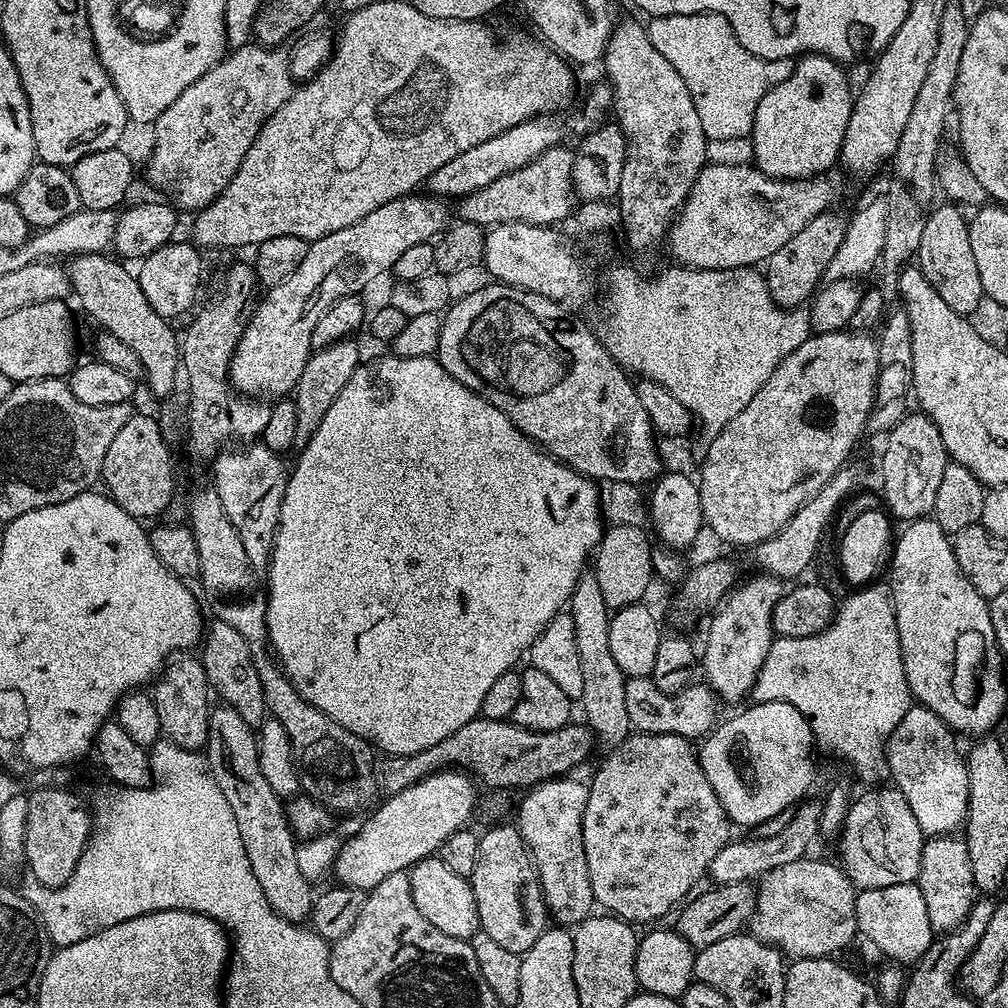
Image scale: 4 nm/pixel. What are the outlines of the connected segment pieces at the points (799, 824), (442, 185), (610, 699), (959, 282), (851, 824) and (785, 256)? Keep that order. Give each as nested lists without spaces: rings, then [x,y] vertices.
[[[805,799],[789,815],[788,825],[784,827],[782,834],[774,834],[774,838],[765,840],[759,838],[733,839],[725,848],[718,850],[718,854],[714,854],[714,862],[710,862],[707,875],[713,876],[716,884],[733,884],[743,880],[752,882],[765,876],[770,870],[778,870],[778,866],[786,866],[789,862],[805,859],[809,855],[808,847],[820,836],[819,820],[822,818],[823,806],[819,799],[812,799]]]
[[[552,114],[535,116],[533,120],[522,122],[518,126],[512,126],[502,134],[494,138],[486,138],[486,142],[478,142],[478,146],[473,146],[470,150],[465,150],[462,154],[450,158],[443,166],[438,166],[434,174],[430,174],[426,181],[426,188],[431,195],[437,198],[463,198],[477,192],[482,186],[488,186],[494,182],[494,178],[502,178],[502,174],[510,174],[538,158],[546,150],[557,147],[564,136],[560,129],[557,117]]]
[[[586,570],[572,591],[570,611],[574,618],[574,638],[578,641],[578,659],[582,665],[582,694],[578,701],[584,707],[583,719],[592,729],[593,737],[611,750],[630,735],[632,723],[626,714],[626,677],[618,670],[610,650],[610,609],[598,587],[595,571]]]
[[[944,202],[941,208],[936,206],[929,211],[916,256],[926,282],[930,282],[934,290],[938,290],[942,302],[946,302],[946,306],[950,306],[950,310],[954,310],[959,316],[971,317],[980,300],[985,299],[985,294],[982,282],[978,279],[974,254],[970,250],[968,220],[959,211],[963,212],[952,202]]]
[[[876,786],[865,796],[851,801],[838,835],[838,860],[848,879],[860,890],[916,882],[920,879],[925,839],[924,832],[918,826],[918,818],[914,818],[910,811],[910,802],[902,798],[898,789],[895,786]]]
[[[829,210],[806,222],[806,226],[802,226],[802,230],[798,230],[798,234],[786,242],[786,246],[774,250],[766,262],[766,283],[777,308],[798,308],[813,299],[824,280],[825,270],[830,266],[830,258],[834,258],[838,246],[842,246],[847,226],[845,217],[840,217],[836,210]]]

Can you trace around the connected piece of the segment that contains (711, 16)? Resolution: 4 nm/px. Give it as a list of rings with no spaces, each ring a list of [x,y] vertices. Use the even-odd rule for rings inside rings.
[[[717,12],[654,16],[646,27],[658,54],[662,54],[662,58],[678,70],[682,82],[686,82],[686,90],[690,90],[690,98],[694,98],[694,110],[698,110],[698,119],[702,121],[702,130],[712,142],[751,137],[758,102],[762,102],[778,82],[786,82],[792,73],[791,59],[767,60],[750,54],[750,50],[738,42],[728,19]]]

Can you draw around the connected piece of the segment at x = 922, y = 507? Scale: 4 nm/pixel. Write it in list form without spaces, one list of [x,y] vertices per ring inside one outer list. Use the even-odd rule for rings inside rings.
[[[912,410],[888,429],[886,439],[884,457],[880,460],[880,476],[884,479],[883,503],[897,521],[923,520],[932,511],[934,497],[938,495],[938,486],[942,483],[942,470],[946,470],[950,462],[942,434],[929,416]]]

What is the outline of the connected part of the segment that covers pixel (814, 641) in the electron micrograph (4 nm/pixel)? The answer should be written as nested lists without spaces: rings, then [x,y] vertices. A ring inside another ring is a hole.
[[[876,586],[861,587],[841,604],[839,601],[832,623],[821,632],[802,638],[776,636],[750,693],[751,699],[758,704],[777,700],[794,706],[794,710],[810,722],[815,743],[819,747],[821,744],[832,756],[840,755],[856,771],[857,778],[865,780],[868,786],[876,786],[889,779],[888,739],[913,703],[912,692],[906,682],[898,622],[889,589],[872,587]]]

